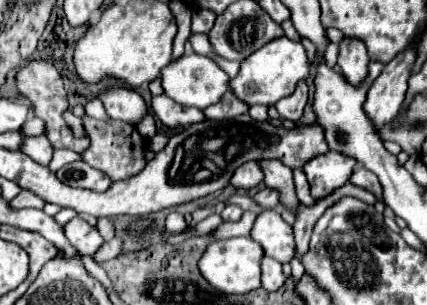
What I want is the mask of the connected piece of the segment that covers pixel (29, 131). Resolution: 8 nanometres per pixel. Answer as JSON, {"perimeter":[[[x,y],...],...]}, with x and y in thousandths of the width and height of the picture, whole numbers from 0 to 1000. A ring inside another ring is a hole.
{"perimeter":[[[77,384],[75,390],[66,390],[59,397],[56,410],[49,416],[47,430],[59,446],[89,446],[105,439],[105,407],[103,400],[89,387]]]}

